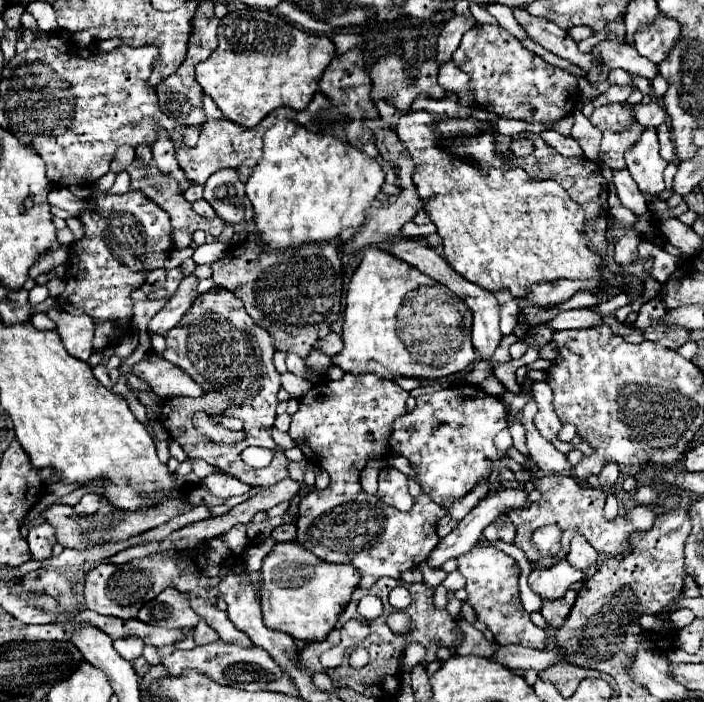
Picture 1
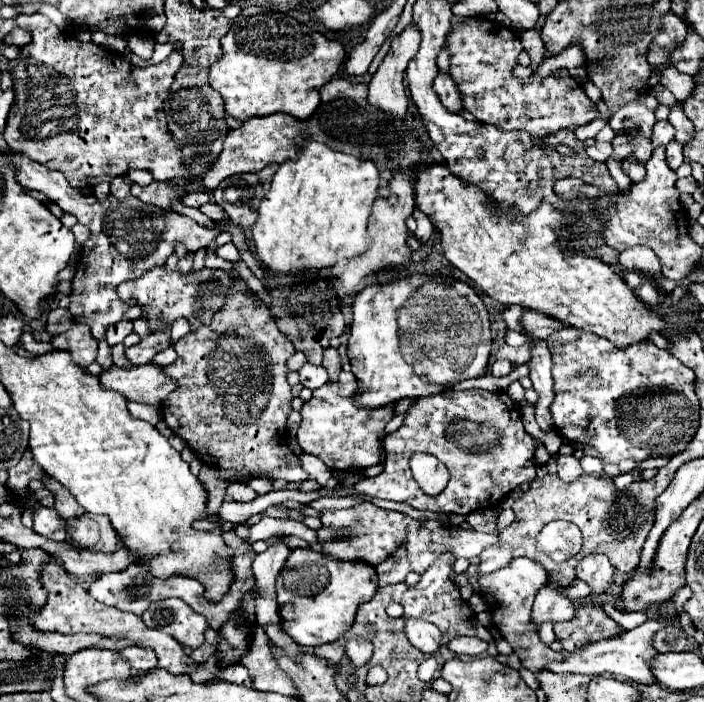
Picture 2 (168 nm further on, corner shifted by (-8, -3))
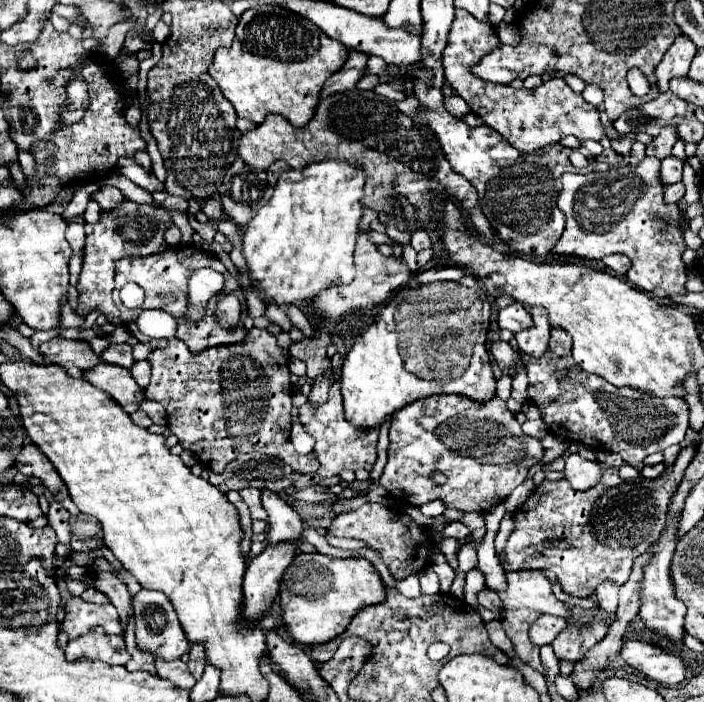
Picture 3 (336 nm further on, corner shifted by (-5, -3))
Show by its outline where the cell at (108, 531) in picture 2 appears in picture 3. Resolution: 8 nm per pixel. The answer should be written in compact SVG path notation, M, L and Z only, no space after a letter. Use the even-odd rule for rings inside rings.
M96 572L94 574L94 582L96 582L96 588L100 592L104 592L112 604L116 606L120 618L124 622L128 622L128 606L130 606L130 594L126 590L126 584L114 574L114 572Z

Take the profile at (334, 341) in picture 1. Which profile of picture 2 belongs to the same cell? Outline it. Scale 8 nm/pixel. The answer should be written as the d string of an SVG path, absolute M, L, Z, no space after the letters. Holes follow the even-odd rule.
M327 348L325 356L323 356L323 368L329 372L329 380L335 382L335 378L339 378L341 366L339 366L339 352L335 348Z

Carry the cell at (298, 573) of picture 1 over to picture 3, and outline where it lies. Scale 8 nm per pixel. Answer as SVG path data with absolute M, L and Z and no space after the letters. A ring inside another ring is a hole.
M296 554L280 582L282 622L288 636L304 646L326 644L346 630L358 610L384 600L384 584L368 560L334 560L324 554Z

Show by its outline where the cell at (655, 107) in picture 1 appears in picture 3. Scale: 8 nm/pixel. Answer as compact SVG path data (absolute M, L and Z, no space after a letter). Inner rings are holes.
M664 126L660 134L646 146L646 156L656 156L656 158L666 158L672 152L672 146L678 138L678 130L672 126Z

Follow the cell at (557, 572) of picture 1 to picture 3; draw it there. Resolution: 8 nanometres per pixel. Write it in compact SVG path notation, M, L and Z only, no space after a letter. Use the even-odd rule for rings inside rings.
M542 614L532 626L530 626L530 640L538 646L544 644L552 644L552 640L556 638L556 634L560 630L564 630L566 626L566 618L560 616L550 616L550 614Z

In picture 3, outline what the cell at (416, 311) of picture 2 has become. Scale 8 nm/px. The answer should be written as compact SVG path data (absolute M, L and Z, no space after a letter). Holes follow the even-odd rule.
M444 268L446 278L428 284L420 283L415 275L380 308L374 324L354 338L340 378L348 422L358 428L380 426L388 414L432 394L452 392L474 400L496 394L486 350L490 304L478 280L463 271ZM456 274L462 278L452 280Z

